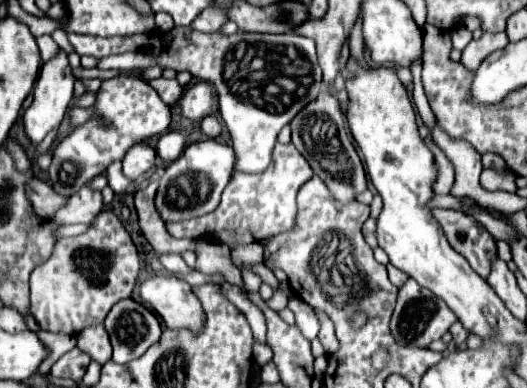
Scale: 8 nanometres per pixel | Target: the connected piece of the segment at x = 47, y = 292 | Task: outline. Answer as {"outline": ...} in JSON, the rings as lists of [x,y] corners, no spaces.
{"outline":[[[102,211],[86,233],[60,239],[50,259],[32,271],[32,315],[42,331],[78,335],[84,327],[102,323],[114,303],[132,295],[138,273],[138,249],[124,229],[122,219],[112,211]]]}

